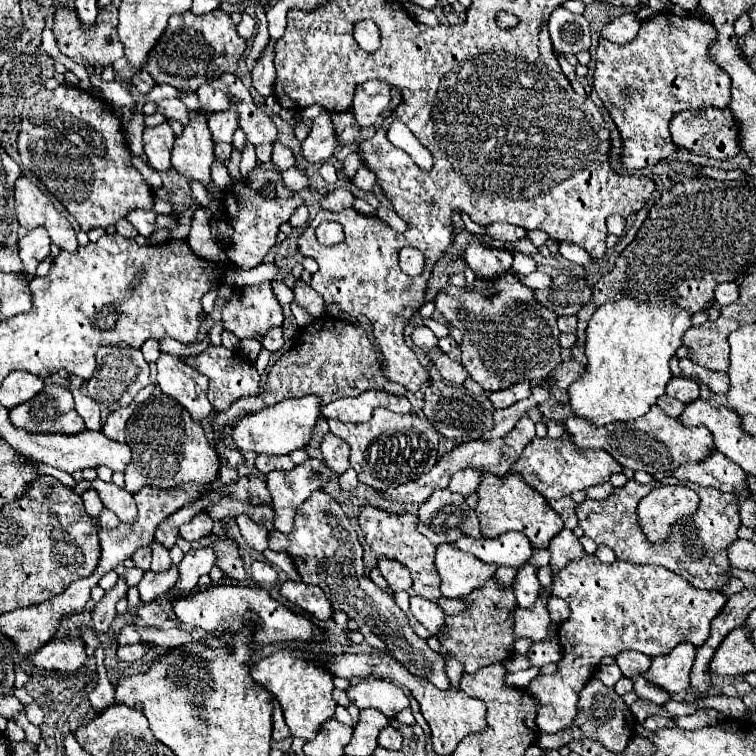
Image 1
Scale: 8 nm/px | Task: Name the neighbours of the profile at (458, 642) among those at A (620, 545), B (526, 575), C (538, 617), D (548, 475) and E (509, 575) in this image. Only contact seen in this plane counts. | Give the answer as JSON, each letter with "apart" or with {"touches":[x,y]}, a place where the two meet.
{"A":"apart","B":{"touches":[514,596]},"C":{"touches":[513,624]},"D":"apart","E":{"touches":[501,586]}}

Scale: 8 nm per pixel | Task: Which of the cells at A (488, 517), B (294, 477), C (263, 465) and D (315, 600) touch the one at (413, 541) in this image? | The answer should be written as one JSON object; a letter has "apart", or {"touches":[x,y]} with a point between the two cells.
{"A":"apart","B":"apart","C":"apart","D":"apart"}

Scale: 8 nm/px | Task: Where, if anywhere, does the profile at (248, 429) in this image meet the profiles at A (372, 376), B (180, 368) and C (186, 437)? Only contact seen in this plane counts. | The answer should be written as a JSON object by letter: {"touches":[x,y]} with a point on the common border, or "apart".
{"A":{"touches":[277,403]},"B":"apart","C":"apart"}

